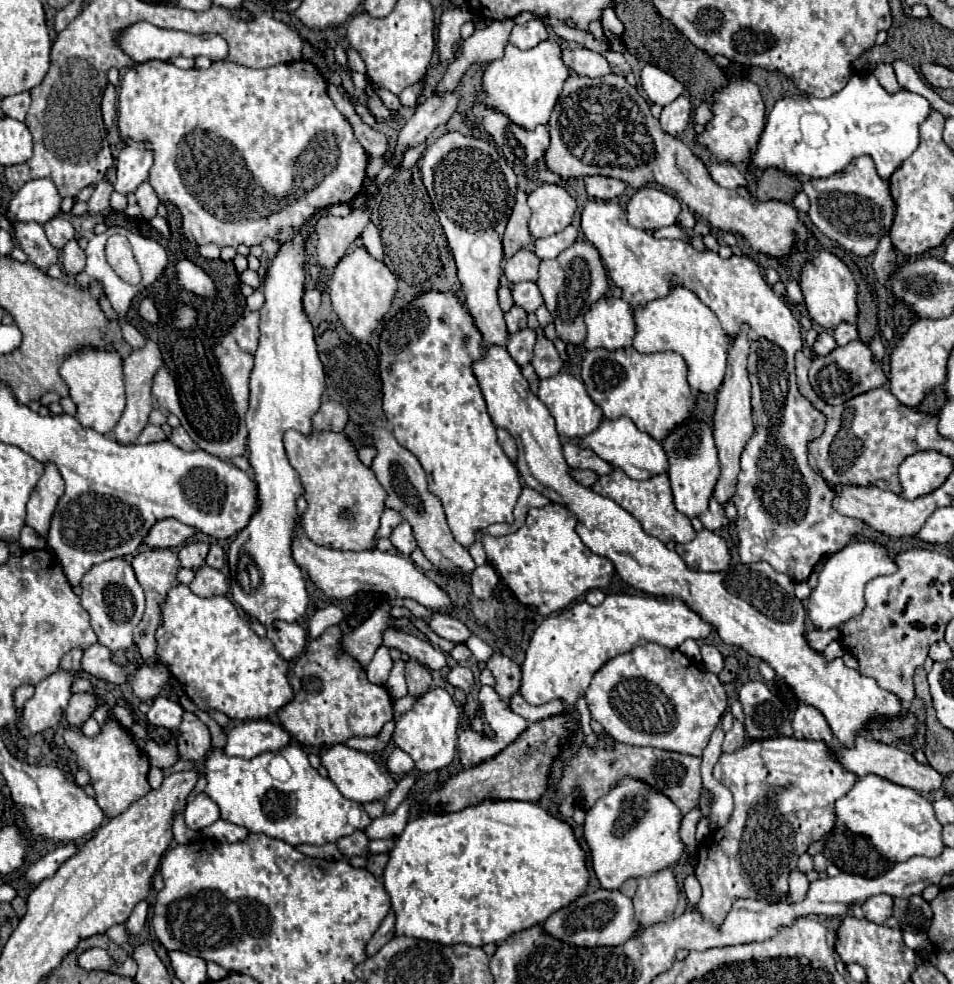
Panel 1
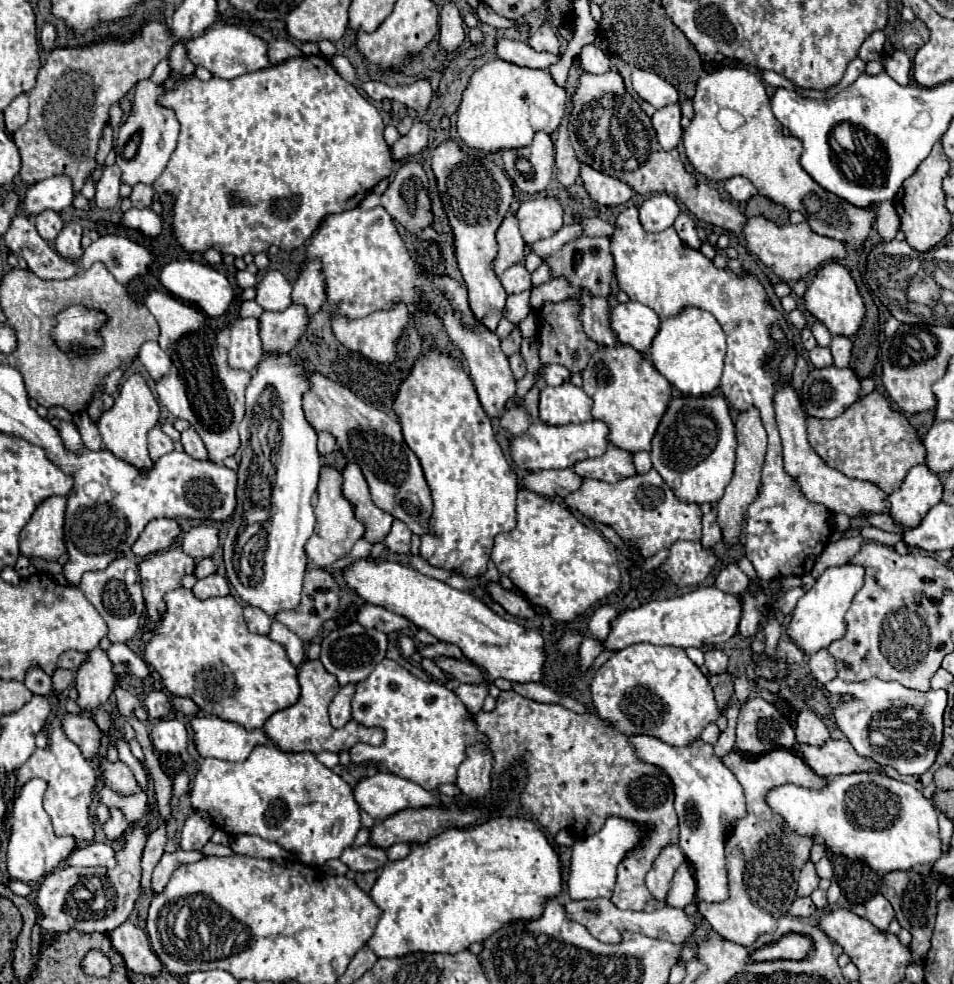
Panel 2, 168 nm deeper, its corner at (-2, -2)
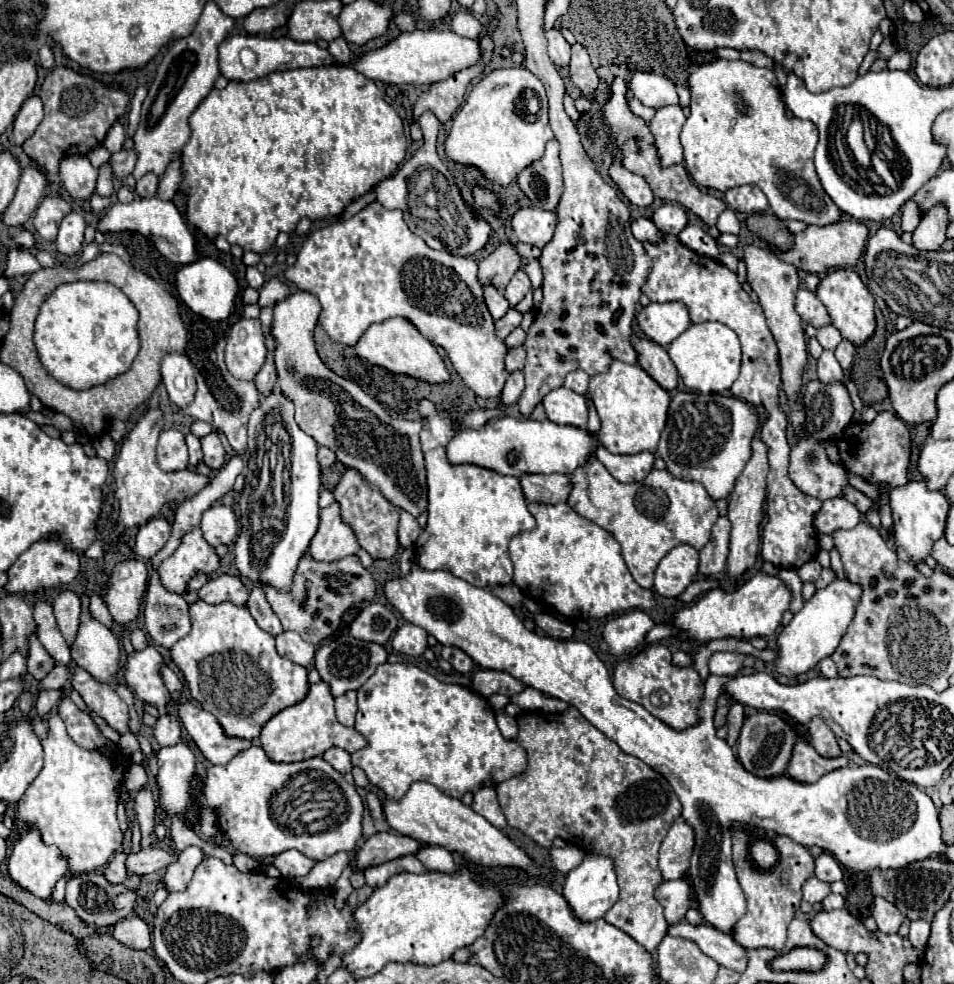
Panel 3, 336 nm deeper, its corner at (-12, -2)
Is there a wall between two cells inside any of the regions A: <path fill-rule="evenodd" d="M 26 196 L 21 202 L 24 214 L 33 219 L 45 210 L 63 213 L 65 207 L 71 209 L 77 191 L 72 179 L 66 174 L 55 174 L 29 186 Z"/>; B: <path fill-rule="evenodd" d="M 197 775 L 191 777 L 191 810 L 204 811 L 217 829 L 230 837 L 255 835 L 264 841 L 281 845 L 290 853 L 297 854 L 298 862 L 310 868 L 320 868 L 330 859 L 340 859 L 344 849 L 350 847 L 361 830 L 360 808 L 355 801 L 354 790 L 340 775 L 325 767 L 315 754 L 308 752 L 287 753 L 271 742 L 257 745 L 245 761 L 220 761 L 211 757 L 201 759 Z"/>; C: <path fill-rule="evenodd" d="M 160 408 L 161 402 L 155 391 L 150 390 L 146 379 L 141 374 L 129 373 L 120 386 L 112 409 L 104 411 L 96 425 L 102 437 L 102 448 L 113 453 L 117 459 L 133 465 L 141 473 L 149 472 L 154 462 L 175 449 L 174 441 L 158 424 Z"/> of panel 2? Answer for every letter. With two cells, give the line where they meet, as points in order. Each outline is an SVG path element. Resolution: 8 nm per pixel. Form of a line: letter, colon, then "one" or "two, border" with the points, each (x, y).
A: one
B: one
C: two, border (158, 424), (153, 426), (147, 433), (147, 451), (153, 462)

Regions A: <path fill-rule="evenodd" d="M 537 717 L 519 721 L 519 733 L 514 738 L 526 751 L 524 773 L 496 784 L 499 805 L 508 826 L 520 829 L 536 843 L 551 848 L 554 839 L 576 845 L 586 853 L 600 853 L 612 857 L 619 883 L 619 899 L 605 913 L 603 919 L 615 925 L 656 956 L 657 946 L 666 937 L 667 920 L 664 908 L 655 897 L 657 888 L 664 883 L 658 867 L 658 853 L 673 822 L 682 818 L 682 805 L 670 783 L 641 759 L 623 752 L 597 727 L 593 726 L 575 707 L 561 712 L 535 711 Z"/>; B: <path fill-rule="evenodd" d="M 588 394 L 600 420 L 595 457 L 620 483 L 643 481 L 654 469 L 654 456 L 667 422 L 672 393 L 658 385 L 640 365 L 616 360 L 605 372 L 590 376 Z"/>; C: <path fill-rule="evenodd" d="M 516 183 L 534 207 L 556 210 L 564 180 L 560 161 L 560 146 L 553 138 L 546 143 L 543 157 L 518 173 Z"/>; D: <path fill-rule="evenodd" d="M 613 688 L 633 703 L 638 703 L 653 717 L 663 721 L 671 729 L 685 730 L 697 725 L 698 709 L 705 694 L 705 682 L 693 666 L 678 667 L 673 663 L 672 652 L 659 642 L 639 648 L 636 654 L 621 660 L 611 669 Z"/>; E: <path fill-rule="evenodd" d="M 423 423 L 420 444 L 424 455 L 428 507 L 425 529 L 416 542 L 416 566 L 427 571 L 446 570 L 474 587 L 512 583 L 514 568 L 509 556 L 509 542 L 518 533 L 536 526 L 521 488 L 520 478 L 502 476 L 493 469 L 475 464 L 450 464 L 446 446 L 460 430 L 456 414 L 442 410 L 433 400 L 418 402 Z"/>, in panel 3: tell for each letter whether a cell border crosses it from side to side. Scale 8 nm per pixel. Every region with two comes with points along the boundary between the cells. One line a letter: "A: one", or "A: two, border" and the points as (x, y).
A: one
B: two, border (598, 444), (600, 443), (611, 452), (619, 454), (632, 454), (643, 450), (655, 454)
C: one
D: one
E: one

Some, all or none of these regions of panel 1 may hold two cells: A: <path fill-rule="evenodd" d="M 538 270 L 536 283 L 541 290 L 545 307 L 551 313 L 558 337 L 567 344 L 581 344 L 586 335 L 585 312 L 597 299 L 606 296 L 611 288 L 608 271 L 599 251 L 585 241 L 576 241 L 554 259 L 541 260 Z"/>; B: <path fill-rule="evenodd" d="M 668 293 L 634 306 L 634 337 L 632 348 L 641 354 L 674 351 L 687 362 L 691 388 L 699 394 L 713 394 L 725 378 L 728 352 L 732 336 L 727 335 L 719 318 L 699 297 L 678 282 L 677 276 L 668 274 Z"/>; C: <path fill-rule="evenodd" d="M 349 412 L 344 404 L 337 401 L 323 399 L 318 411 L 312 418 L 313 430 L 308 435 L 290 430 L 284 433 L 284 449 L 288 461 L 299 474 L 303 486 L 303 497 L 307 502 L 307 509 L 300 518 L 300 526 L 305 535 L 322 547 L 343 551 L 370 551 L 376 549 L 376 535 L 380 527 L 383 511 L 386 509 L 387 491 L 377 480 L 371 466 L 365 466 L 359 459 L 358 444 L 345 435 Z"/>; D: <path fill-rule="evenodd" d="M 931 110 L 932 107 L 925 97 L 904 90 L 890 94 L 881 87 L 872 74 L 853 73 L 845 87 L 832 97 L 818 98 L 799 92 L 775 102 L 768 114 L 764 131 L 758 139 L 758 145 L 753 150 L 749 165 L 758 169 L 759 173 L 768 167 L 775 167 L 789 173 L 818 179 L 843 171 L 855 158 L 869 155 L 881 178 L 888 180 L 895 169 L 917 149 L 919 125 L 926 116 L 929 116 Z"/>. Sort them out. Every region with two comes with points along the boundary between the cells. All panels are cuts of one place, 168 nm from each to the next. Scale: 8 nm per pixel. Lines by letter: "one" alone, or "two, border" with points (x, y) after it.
A: one
B: one
C: two, border (313, 430), (332, 429), (343, 431)
D: one

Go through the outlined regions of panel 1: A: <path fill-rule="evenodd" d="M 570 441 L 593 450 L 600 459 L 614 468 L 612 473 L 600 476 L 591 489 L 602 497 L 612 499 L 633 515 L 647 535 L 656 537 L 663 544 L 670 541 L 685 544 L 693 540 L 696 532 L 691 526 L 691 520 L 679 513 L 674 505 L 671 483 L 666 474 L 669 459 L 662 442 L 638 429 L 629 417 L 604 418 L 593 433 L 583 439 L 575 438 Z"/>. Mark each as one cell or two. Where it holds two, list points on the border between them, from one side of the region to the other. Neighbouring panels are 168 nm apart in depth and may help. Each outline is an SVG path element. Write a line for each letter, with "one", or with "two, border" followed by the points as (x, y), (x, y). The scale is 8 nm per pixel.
A: two, border (614, 468), (620, 468), (635, 479), (648, 478), (661, 472), (665, 473)

